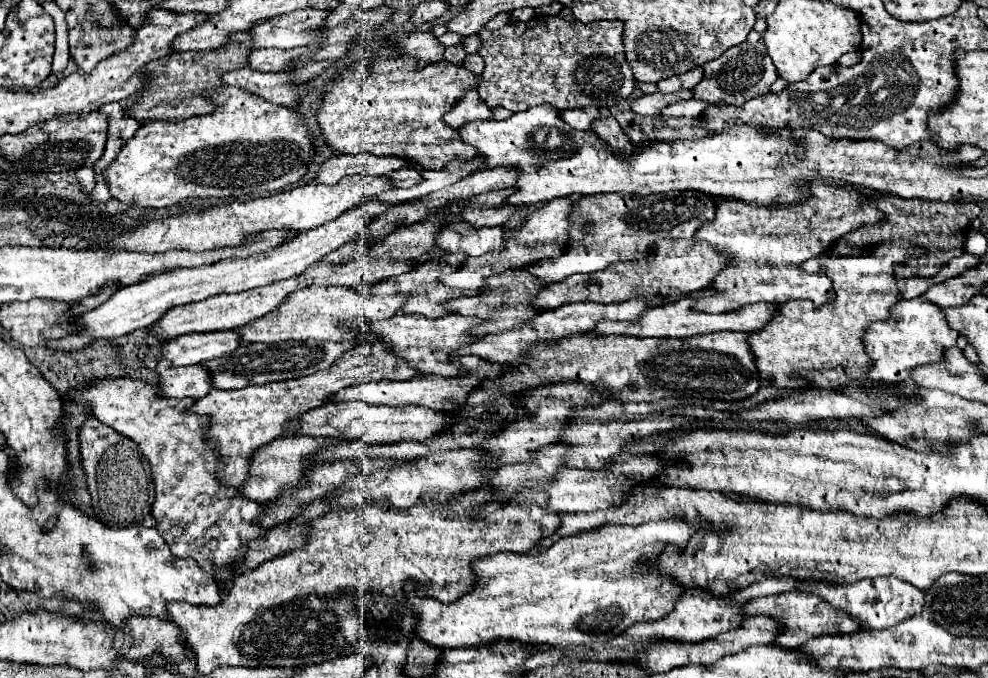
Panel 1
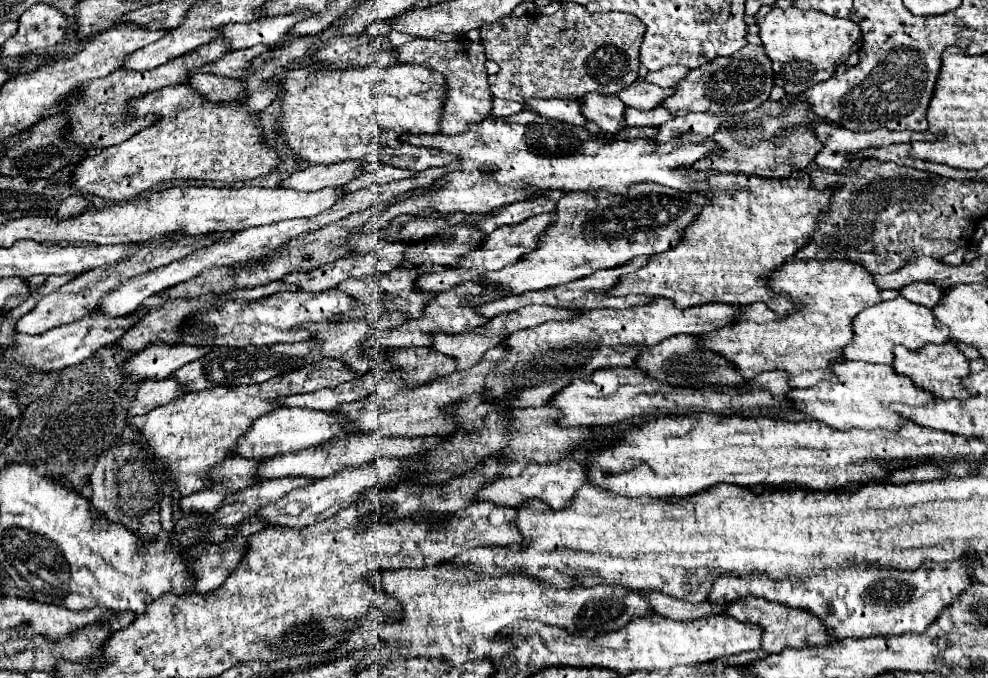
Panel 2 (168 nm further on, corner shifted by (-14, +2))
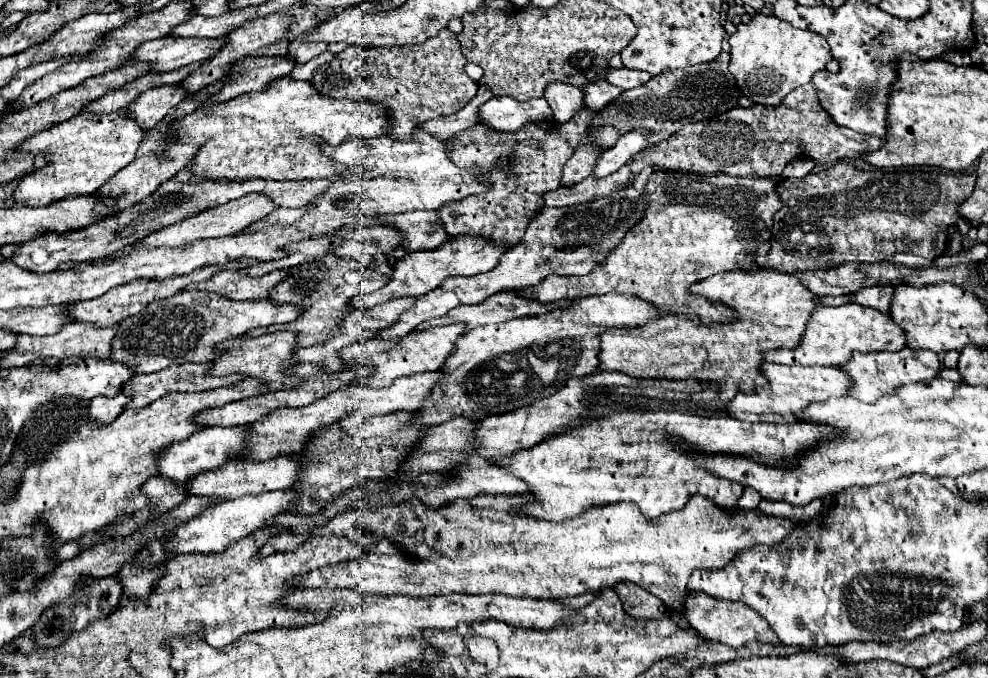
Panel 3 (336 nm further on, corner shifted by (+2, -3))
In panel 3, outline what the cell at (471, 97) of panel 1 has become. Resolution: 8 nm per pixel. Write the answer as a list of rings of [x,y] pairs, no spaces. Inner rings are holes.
[[[442,29],[436,37],[428,37],[414,45],[350,45],[330,63],[320,65],[314,71],[310,85],[320,95],[328,95],[332,99],[372,101],[384,105],[386,117],[392,125],[388,137],[394,141],[410,141],[418,123],[440,115],[454,115],[476,95],[478,83],[466,75],[464,65],[466,57],[460,51],[456,33]]]

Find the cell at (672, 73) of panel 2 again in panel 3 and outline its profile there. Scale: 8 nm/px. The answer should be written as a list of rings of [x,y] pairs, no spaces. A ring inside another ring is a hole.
[[[608,67],[608,77],[606,81],[620,87],[620,89],[634,89],[634,87],[640,87],[644,85],[646,81],[650,79],[648,73],[644,71],[632,71],[632,69],[626,69],[626,67],[620,67],[620,69],[612,69]]]

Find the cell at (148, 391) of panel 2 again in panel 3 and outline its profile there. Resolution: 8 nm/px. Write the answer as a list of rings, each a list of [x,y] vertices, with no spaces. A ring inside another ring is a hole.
[[[122,393],[116,397],[94,397],[90,399],[90,405],[88,405],[88,419],[100,425],[110,423],[114,417],[118,417],[124,411],[126,403],[128,403],[128,397]]]

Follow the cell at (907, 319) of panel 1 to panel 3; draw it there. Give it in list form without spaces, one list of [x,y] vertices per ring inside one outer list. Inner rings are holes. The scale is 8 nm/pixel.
[[[848,303],[842,307],[820,307],[808,319],[804,337],[796,349],[778,349],[764,353],[764,361],[780,365],[842,365],[850,361],[852,351],[900,351],[906,347],[902,329],[890,315],[870,307]]]

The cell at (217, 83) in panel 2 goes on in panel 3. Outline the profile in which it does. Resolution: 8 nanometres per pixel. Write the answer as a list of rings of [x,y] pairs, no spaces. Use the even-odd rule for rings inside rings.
[[[176,83],[174,85],[162,85],[162,87],[154,87],[154,89],[144,91],[130,105],[126,105],[124,111],[144,131],[150,131],[160,121],[164,121],[184,97],[186,97],[186,93],[180,89],[180,85],[176,85]]]

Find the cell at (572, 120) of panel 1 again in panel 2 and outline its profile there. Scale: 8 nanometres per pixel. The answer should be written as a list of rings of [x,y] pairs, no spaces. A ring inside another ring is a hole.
[[[528,100],[526,108],[538,112],[544,118],[554,118],[574,126],[584,126],[588,122],[582,114],[580,100]]]

